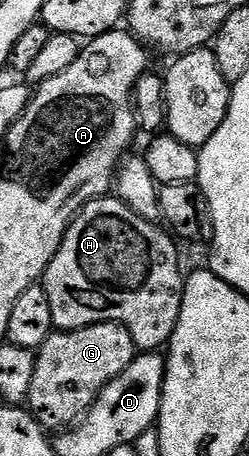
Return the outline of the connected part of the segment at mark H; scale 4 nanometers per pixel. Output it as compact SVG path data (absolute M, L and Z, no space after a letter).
M116 196L88 202L67 228L59 244L59 252L55 252L51 264L45 269L43 285L47 300L51 300L54 327L58 331L78 330L114 322L131 332L138 351L160 351L175 332L185 291L186 275L181 274L181 258L177 255L176 244L174 235L168 229L157 222L148 222Z

